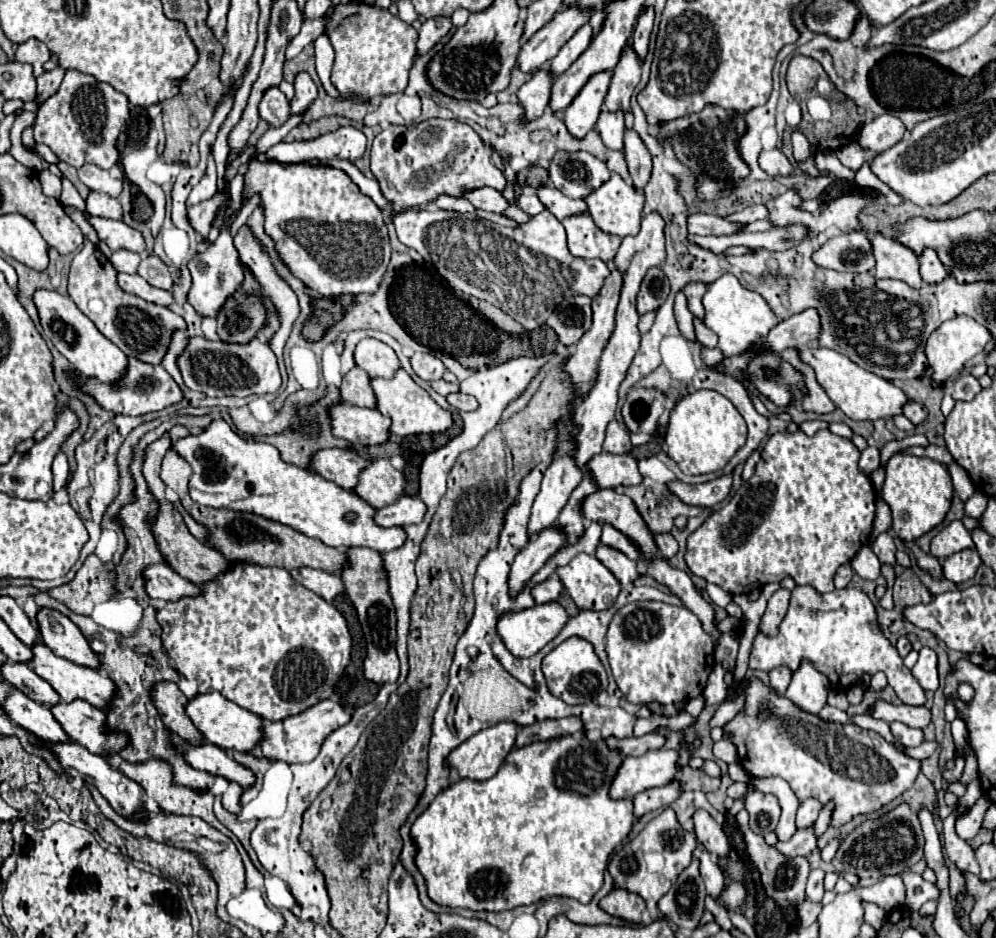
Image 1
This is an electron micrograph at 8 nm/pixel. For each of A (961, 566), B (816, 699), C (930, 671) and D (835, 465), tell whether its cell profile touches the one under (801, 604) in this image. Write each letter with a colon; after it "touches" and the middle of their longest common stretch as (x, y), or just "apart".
A: apart
B: touches (816, 668)
C: touches (916, 679)
D: touches (814, 589)

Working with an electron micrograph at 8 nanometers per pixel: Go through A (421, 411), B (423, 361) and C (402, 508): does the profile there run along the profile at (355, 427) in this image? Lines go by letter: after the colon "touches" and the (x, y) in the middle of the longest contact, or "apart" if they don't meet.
A: touches (386, 418)
B: apart
C: apart

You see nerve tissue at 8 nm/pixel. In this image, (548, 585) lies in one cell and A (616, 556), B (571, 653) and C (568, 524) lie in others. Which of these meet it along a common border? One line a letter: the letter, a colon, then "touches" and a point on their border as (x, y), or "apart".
A: apart
B: apart
C: apart

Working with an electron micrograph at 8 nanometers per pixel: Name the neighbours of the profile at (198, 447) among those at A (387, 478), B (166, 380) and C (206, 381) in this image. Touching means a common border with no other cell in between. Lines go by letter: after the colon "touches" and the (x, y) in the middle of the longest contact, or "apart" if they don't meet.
A: touches (363, 499)
B: apart
C: apart

